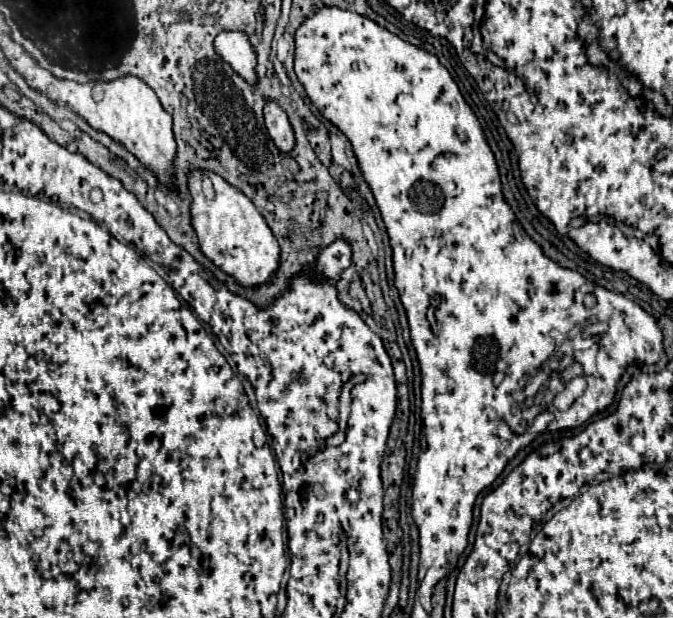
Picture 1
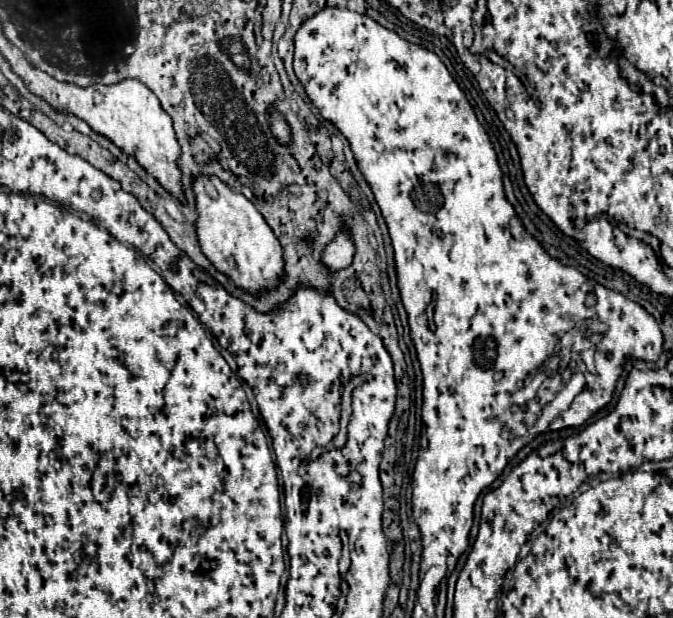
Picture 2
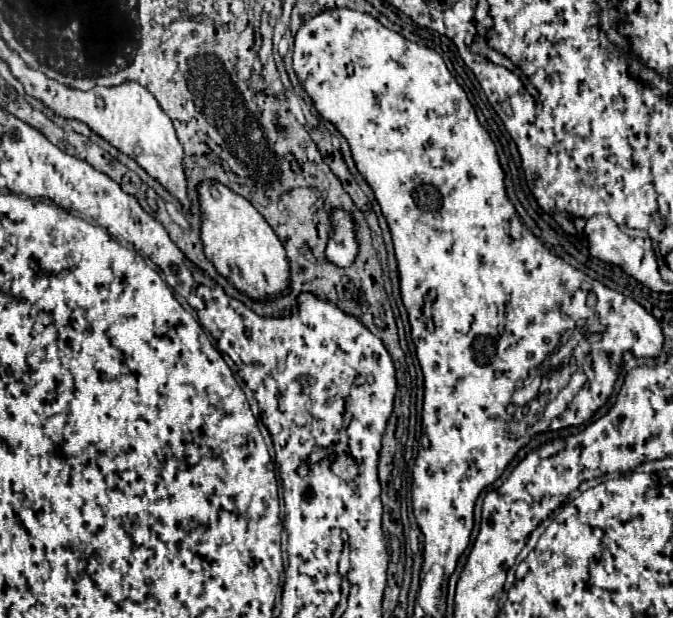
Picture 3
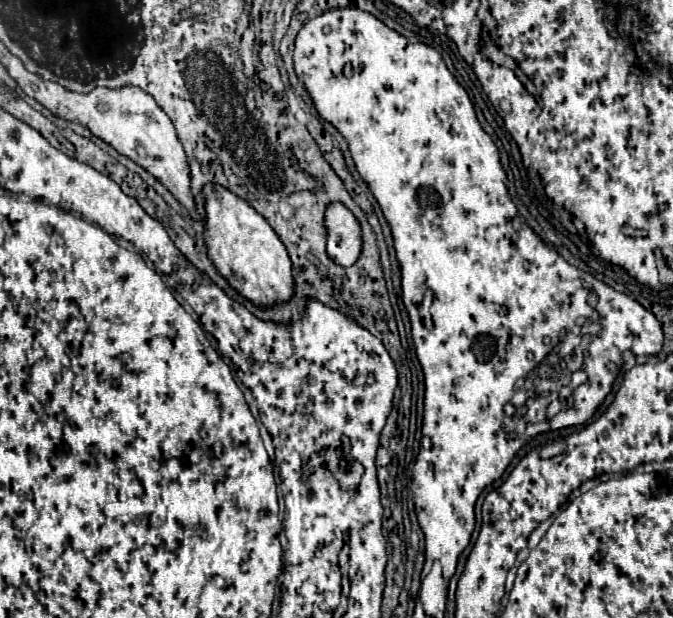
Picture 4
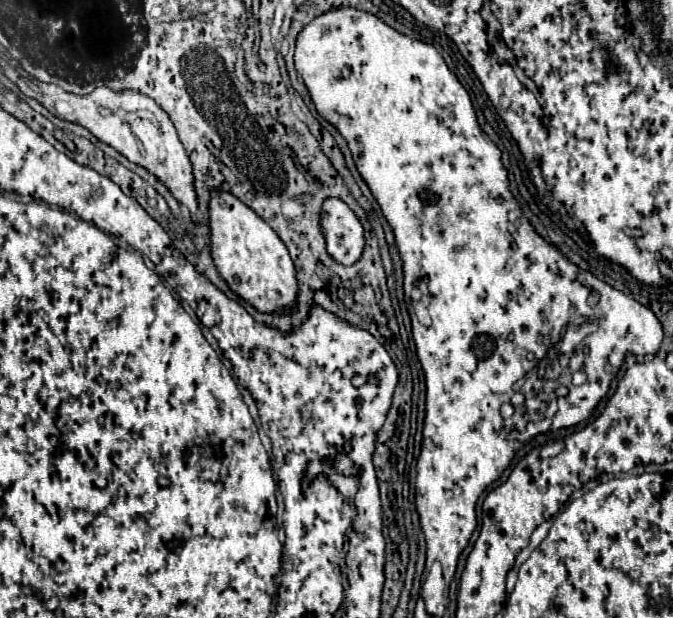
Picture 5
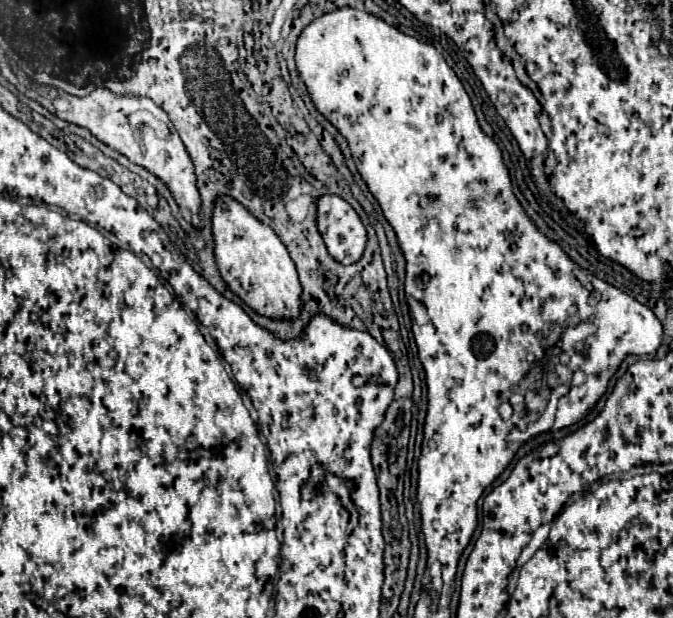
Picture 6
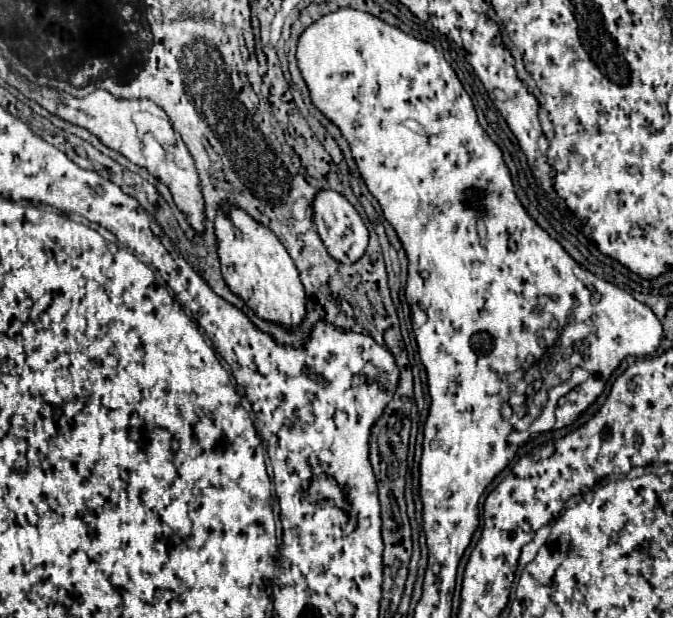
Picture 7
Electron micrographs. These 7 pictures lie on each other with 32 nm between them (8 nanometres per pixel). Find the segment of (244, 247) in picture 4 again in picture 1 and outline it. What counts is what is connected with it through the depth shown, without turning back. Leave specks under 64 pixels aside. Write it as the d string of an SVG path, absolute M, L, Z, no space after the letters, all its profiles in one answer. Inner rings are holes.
M200 170L190 172L188 176L188 190L190 190L190 214L192 214L192 228L198 236L200 250L208 260L212 260L218 268L230 274L242 286L258 286L270 280L270 276L278 270L278 256L280 246L268 228L264 216L246 198L238 188L230 186L222 176L216 172L204 172L212 180L214 198L208 200L202 194Z

